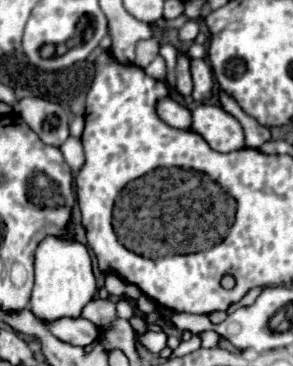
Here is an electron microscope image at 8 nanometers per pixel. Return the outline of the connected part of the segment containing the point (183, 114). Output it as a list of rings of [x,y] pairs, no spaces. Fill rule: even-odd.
[[[164,98],[158,102],[158,108],[156,108],[158,116],[170,124],[172,128],[180,128],[180,130],[190,130],[192,126],[192,112],[182,106],[180,102],[176,102],[174,98]]]

